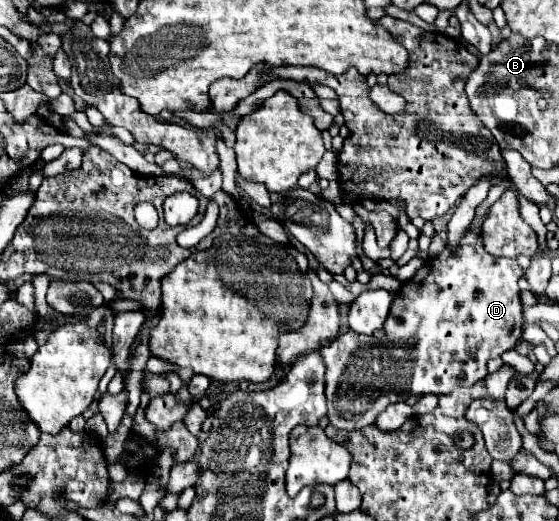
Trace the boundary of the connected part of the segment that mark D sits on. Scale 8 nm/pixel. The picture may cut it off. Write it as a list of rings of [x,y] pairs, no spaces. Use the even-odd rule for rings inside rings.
[[[471,228],[461,236],[455,252],[445,248],[439,256],[431,258],[417,270],[417,274],[407,280],[401,292],[395,296],[391,304],[391,312],[385,324],[385,338],[377,340],[373,336],[361,336],[357,332],[343,332],[329,344],[325,344],[319,354],[325,364],[325,380],[339,380],[339,400],[337,390],[327,390],[327,418],[335,428],[343,430],[361,430],[369,424],[375,424],[377,416],[389,406],[391,386],[399,386],[399,398],[407,398],[413,394],[447,394],[455,386],[471,386],[477,380],[485,378],[487,362],[491,358],[501,356],[503,352],[517,346],[523,334],[523,306],[521,306],[521,290],[517,280],[525,274],[525,270],[517,264],[517,260],[495,258],[483,248],[483,238],[475,234]],[[349,386],[349,392],[343,388]]]

